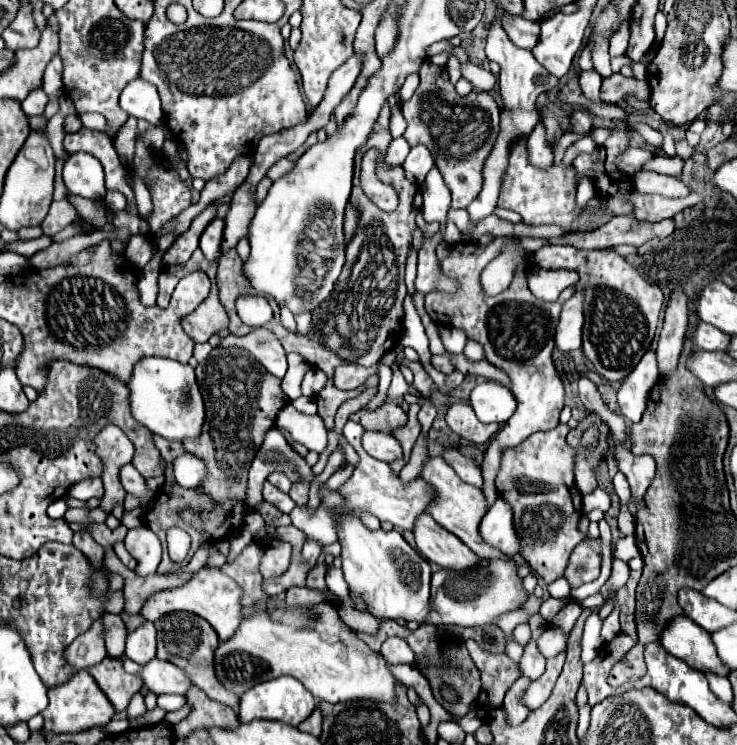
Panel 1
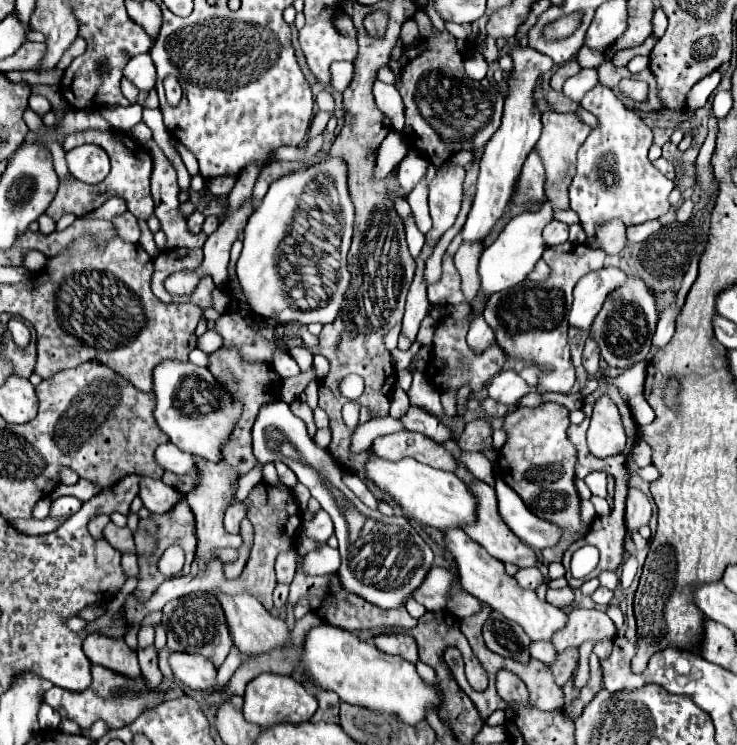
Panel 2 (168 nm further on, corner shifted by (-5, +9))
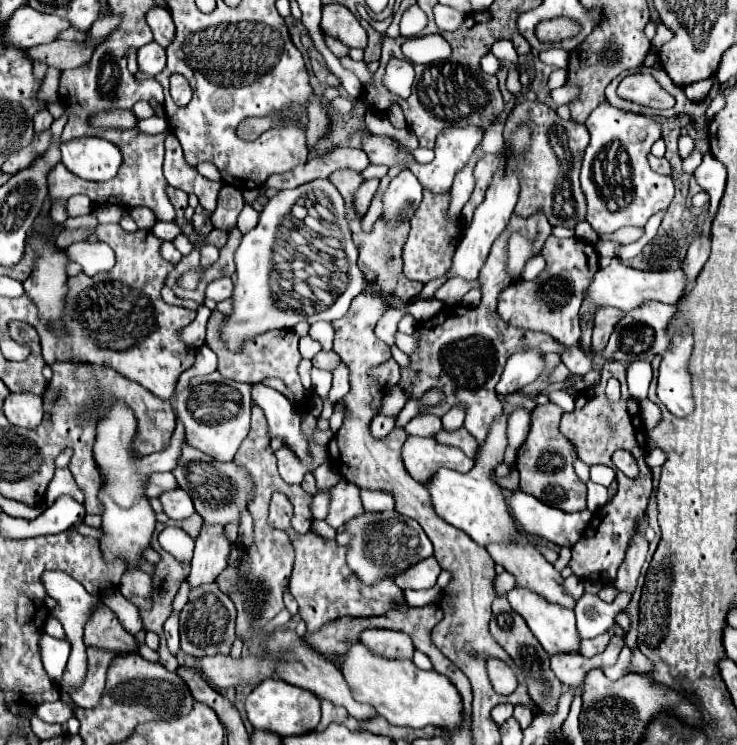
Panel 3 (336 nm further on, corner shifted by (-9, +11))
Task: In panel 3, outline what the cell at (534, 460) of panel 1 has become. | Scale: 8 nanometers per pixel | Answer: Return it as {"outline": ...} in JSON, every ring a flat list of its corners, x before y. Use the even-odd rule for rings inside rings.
{"outline":[[549,402,545,406,537,406,531,412,531,430,527,440,521,444,517,452,517,470,521,474,519,490,535,496,543,504,555,506,565,512,577,512,585,508,587,502,587,486,577,478,573,470,575,450,573,444,559,432,559,422,563,416,563,408]]}

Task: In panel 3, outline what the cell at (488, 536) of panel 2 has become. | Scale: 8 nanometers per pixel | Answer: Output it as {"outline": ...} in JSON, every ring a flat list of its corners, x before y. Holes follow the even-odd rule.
{"outline":[[501,542,501,544,489,544,487,552,495,560,495,564,501,564,507,572,511,572,517,578,517,586,529,588,529,590,541,594,543,598,547,598,549,602,557,602,567,608,575,606,575,600,569,594,565,594,561,588,561,582,563,582,561,574,553,568,553,564,549,564,545,560,545,556,539,552,539,548,535,548,531,544,519,544,519,542]]}

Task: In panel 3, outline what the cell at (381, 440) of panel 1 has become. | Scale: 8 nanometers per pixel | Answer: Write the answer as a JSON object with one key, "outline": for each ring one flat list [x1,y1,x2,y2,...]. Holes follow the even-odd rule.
{"outline":[[409,436,403,444,401,454,407,472,417,482,427,482,441,466,457,472,469,472,475,464,471,458,459,452,459,448,439,444,435,438]]}

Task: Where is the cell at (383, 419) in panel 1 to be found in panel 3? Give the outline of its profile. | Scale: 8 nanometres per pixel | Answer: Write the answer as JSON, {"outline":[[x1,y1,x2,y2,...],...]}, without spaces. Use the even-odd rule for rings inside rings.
{"outline":[[443,428,441,432,435,434,435,440,441,442,441,444,449,444,449,446,461,448,469,458,473,458,475,450,477,450,477,440,465,428,459,428,459,430,453,430,453,432]]}

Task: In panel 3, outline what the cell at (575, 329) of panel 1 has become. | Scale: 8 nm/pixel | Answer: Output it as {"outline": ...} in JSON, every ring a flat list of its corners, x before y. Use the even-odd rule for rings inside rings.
{"outline":[[613,258,607,268,601,268,593,276,593,280,591,280,591,284,587,286,587,292,585,292,585,302,595,304,597,308,613,306,613,308,621,308,621,310,633,310,633,308,641,306,645,300,659,300,659,302,675,304,675,302,679,302,679,298,683,294,685,294,683,270,643,272,643,270,635,270,631,266,625,266,619,258]]}

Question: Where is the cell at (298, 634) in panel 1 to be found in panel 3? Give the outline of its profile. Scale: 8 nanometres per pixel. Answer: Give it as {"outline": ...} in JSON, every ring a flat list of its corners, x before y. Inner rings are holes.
{"outline":[[351,642,349,650,339,656,337,666,353,698,373,706,393,726,423,728,431,724,437,728,457,728,461,724,461,696,449,678,435,670,421,670,411,660,383,658,361,642]]}

